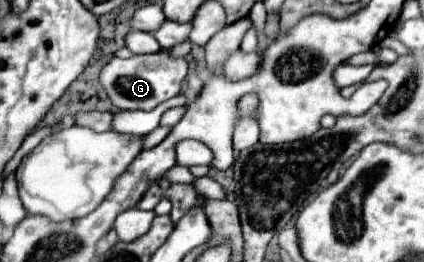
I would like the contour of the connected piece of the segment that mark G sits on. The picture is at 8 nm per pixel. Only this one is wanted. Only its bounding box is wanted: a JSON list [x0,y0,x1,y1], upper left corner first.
[100,52,188,110]

